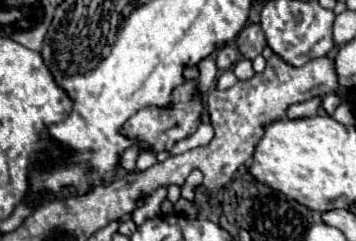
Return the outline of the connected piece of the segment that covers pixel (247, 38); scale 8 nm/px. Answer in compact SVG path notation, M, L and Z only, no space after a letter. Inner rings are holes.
M247 24L237 36L237 46L239 46L239 52L247 60L255 60L263 52L263 48L267 46L261 26L259 24Z

